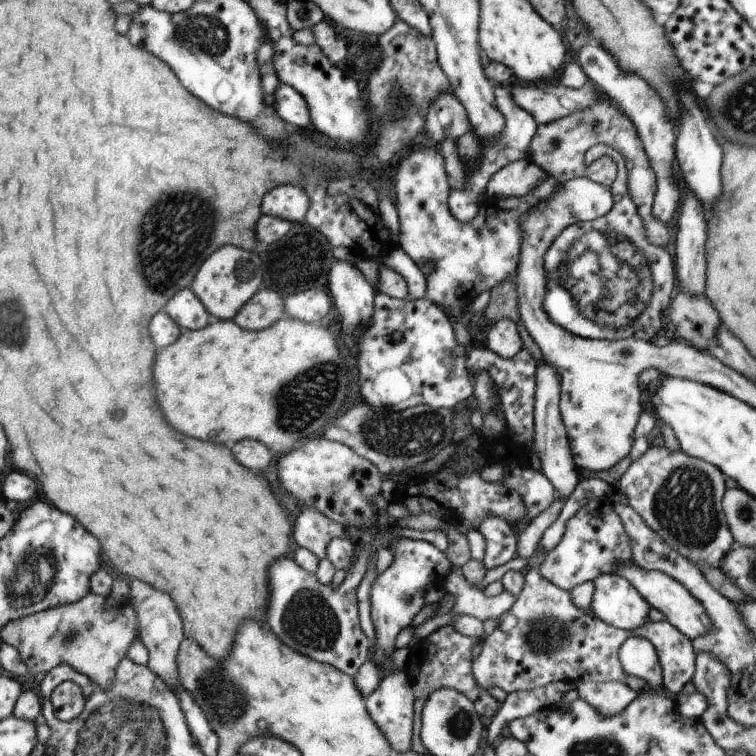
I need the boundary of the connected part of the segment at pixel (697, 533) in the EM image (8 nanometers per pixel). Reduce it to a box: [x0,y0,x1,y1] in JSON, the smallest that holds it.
[614,445,735,569]

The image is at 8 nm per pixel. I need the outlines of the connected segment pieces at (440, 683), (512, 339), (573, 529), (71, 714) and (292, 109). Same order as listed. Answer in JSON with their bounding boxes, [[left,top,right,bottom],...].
[[404,625,499,754],[485,319,523,359],[539,496,632,591],[52,681,85,721],[272,83,309,129]]

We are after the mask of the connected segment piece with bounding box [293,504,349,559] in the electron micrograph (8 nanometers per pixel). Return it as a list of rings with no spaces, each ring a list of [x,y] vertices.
[[[311,504],[297,508],[294,534],[295,544],[306,548],[318,559],[326,558],[326,548],[331,538],[349,538],[345,527],[328,519]]]

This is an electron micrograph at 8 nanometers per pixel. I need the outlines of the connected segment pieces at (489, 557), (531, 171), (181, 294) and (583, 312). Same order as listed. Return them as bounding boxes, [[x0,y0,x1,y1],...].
[[477,516,516,568],[487,157,546,198],[165,288,213,330],[542,173,676,341]]

